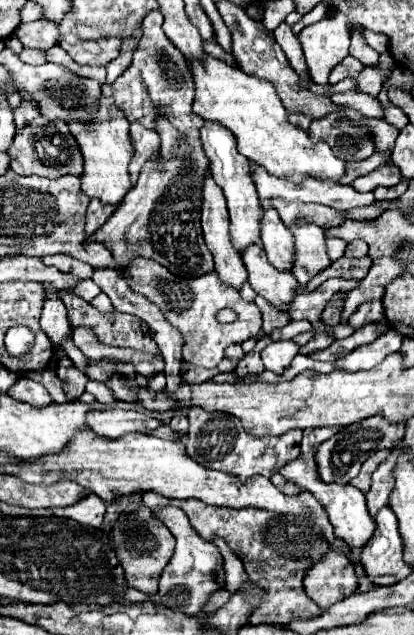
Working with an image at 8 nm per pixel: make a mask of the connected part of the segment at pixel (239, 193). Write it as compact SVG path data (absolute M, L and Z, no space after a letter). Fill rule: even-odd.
M206 122L204 128L200 130L200 136L202 136L204 152L210 158L212 178L226 196L228 214L230 214L232 246L238 254L242 254L248 246L260 242L260 222L262 222L262 214L264 214L260 208L260 200L256 198L256 188L252 182L252 174L250 174L250 162L236 150L236 138L230 130L224 130L222 126Z

